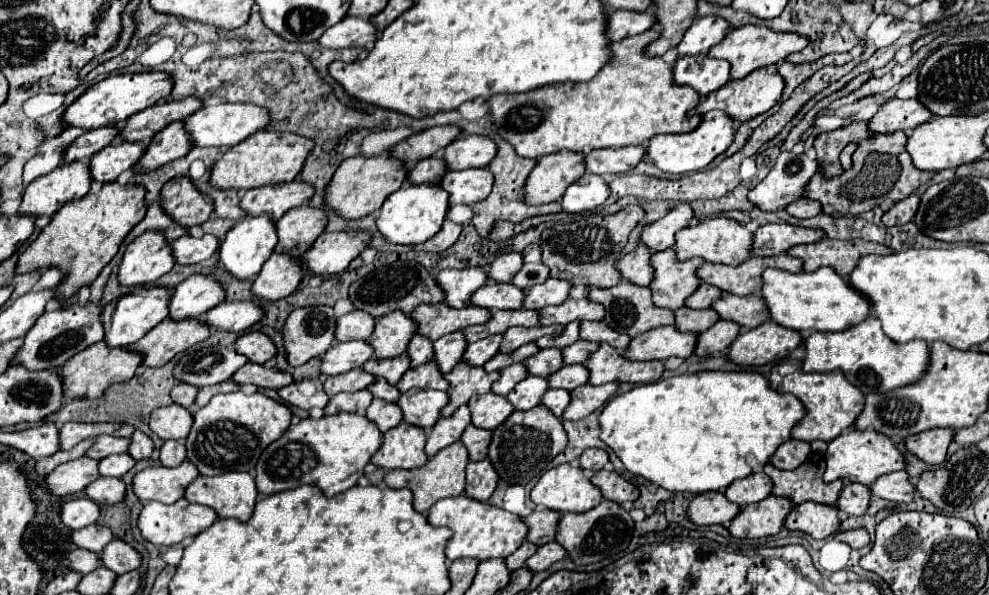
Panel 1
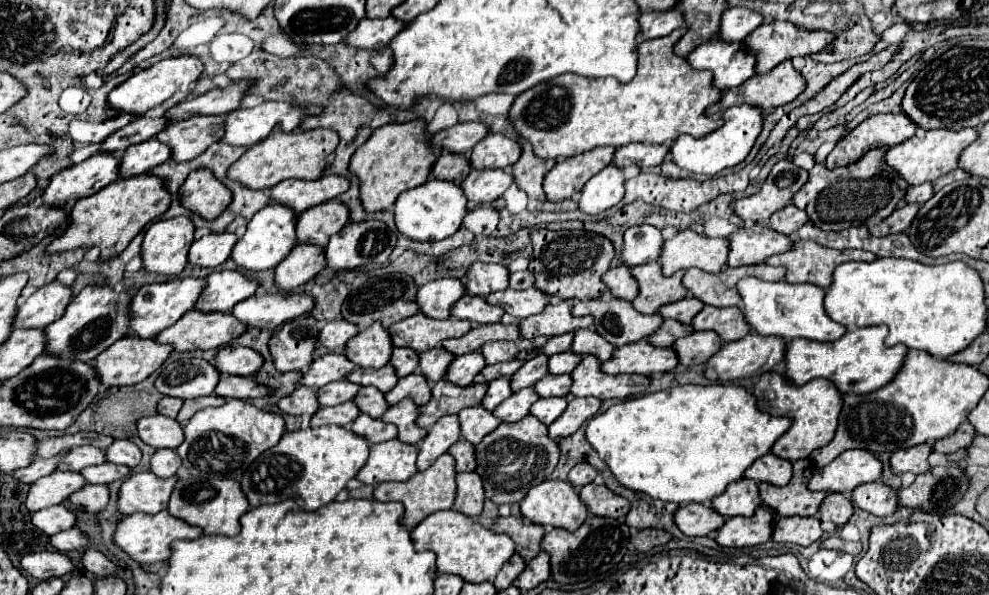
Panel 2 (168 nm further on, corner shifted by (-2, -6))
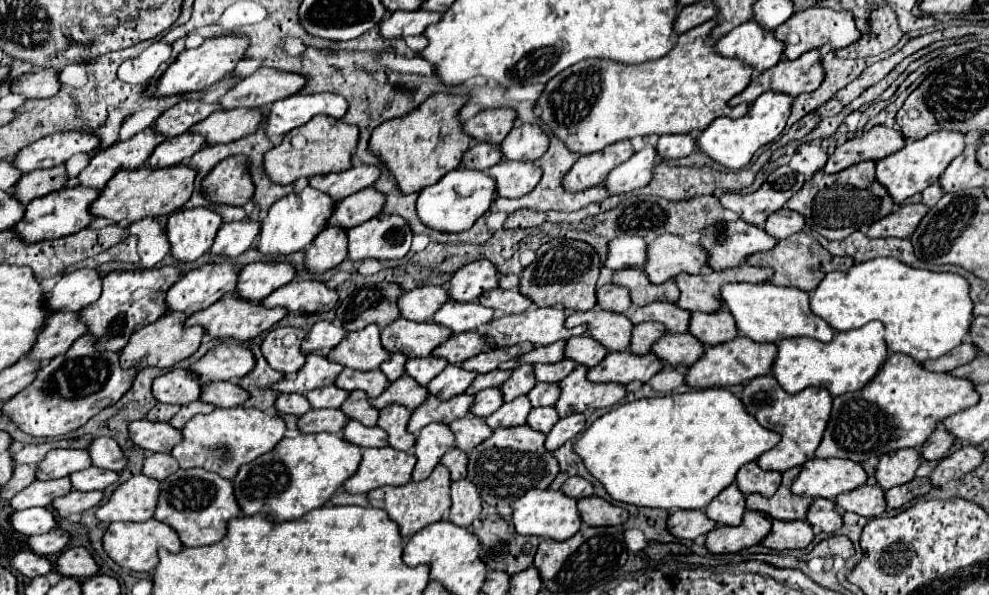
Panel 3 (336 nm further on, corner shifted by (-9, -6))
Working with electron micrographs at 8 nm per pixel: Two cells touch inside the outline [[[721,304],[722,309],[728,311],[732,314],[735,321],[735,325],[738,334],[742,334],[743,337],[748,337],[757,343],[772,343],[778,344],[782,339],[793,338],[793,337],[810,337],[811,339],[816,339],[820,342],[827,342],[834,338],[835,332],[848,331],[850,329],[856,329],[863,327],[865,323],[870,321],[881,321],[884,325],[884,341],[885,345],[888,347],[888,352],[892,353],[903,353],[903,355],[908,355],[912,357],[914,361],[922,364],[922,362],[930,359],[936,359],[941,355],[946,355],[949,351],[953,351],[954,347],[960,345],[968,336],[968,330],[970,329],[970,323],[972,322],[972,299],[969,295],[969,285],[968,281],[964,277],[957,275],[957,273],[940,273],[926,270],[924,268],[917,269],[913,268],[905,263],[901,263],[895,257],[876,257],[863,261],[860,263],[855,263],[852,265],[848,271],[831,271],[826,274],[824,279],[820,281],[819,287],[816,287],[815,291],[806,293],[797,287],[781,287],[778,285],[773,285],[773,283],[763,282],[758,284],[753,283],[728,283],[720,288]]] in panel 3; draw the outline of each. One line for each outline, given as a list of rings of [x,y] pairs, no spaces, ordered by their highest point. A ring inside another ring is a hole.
[[[876,257],[855,263],[848,271],[831,271],[820,281],[819,287],[809,294],[810,310],[820,317],[835,332],[863,327],[870,321],[881,321],[884,325],[884,341],[888,352],[903,353],[914,361],[936,359],[953,351],[968,336],[972,322],[972,299],[968,281],[957,273],[940,273],[924,268],[913,268],[895,257]]]
[[[728,283],[720,288],[722,309],[732,314],[738,334],[748,337],[757,343],[778,344],[782,339],[793,337],[810,337],[820,342],[834,338],[835,331],[824,320],[812,314],[810,310],[809,293],[797,287],[781,287],[773,283]]]

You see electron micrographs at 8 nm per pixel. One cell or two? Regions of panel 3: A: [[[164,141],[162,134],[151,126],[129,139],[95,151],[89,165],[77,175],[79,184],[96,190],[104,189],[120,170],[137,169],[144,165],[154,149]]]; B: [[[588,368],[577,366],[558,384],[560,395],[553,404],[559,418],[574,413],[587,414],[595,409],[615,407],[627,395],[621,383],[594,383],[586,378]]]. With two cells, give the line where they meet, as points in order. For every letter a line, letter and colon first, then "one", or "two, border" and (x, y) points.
A: one
B: one

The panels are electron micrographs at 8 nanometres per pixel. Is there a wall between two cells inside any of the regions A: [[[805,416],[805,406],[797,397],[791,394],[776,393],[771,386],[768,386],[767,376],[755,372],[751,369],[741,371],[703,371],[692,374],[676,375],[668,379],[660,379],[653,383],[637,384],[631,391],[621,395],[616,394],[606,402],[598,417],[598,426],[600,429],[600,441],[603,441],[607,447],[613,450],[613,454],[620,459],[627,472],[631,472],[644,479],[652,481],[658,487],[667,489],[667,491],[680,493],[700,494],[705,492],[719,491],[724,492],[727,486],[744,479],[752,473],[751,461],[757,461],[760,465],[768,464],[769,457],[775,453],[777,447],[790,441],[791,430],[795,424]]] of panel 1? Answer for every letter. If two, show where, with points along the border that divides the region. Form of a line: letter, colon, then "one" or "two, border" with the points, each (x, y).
A: one

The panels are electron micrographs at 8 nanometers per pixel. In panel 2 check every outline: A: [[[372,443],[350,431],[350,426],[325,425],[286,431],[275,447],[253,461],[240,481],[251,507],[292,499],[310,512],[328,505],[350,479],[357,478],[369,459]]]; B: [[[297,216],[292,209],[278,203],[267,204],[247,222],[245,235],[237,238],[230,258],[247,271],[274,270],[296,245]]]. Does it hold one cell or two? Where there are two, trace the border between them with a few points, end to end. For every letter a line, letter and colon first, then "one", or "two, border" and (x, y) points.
A: one
B: one

